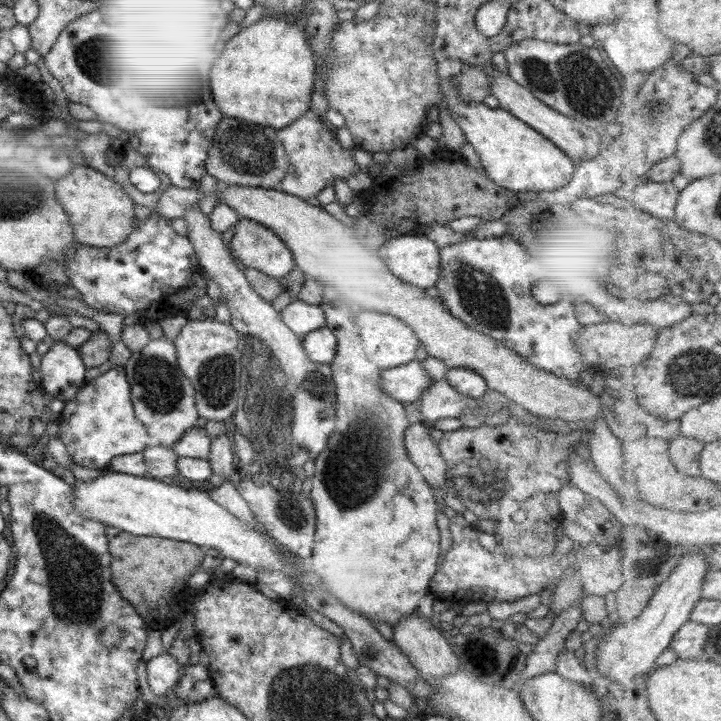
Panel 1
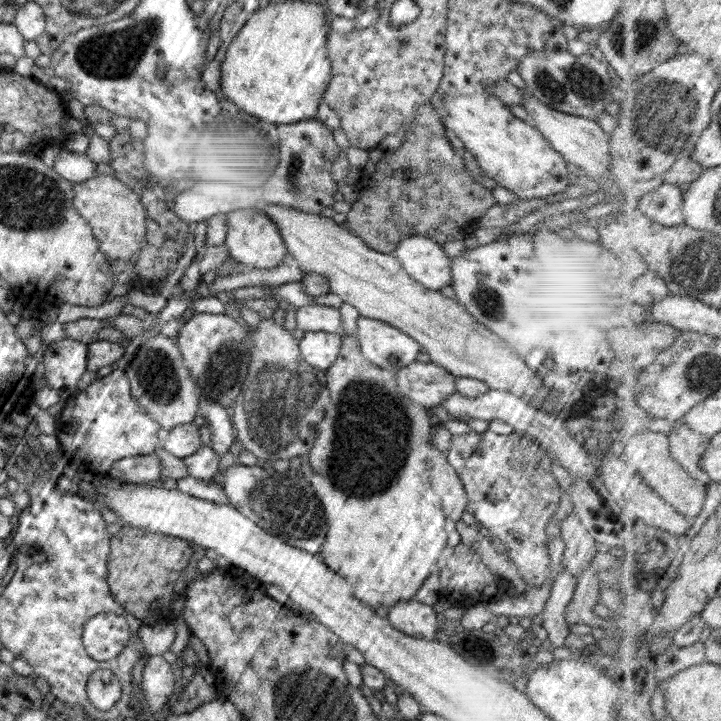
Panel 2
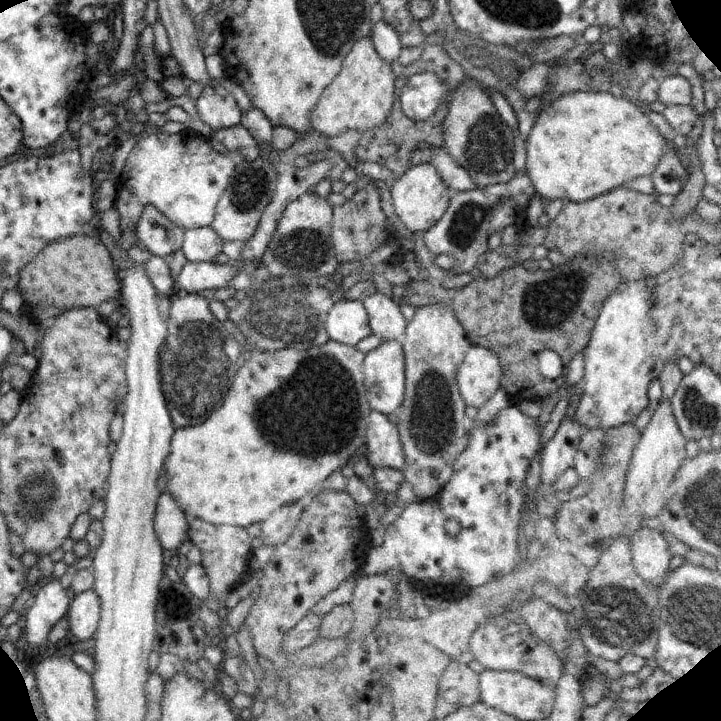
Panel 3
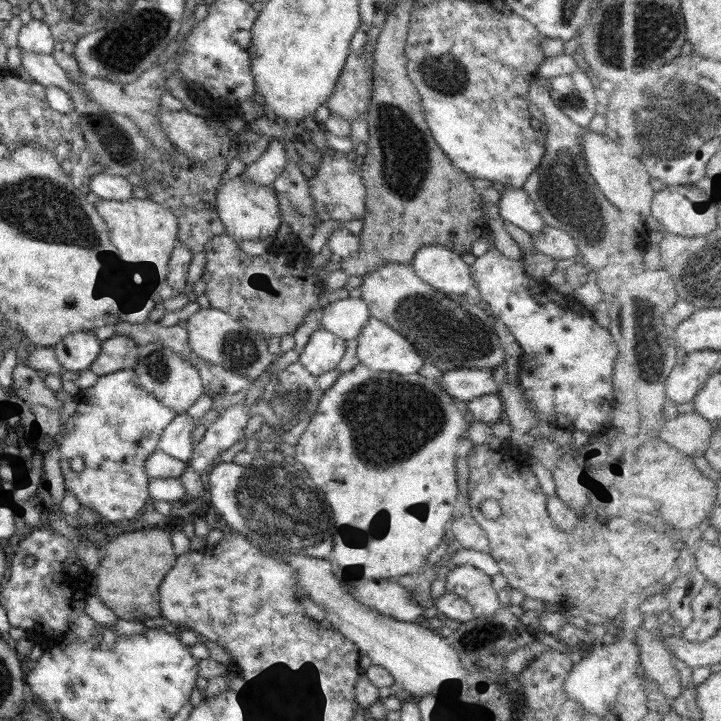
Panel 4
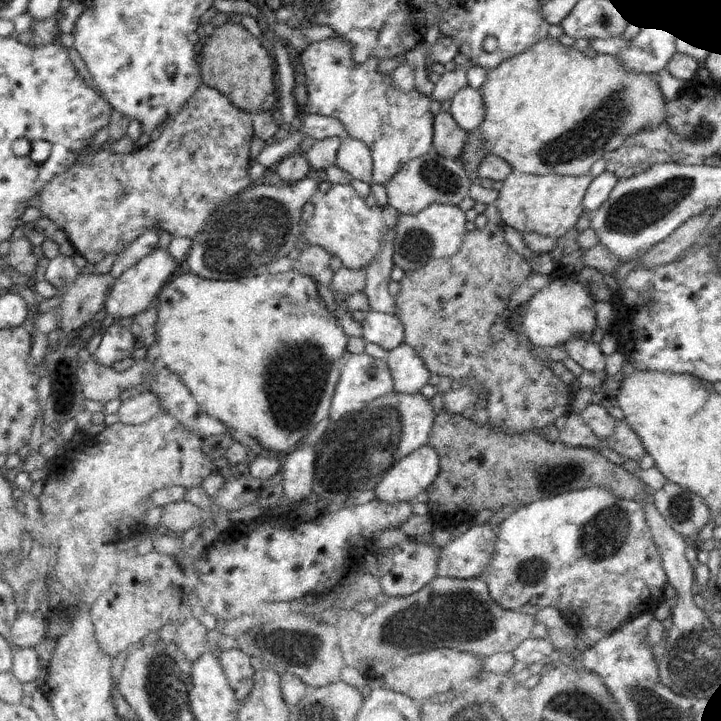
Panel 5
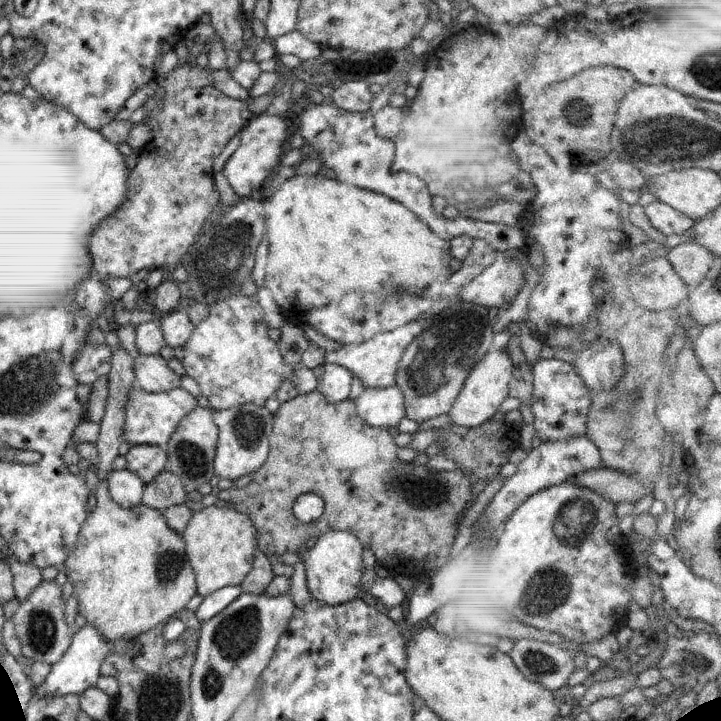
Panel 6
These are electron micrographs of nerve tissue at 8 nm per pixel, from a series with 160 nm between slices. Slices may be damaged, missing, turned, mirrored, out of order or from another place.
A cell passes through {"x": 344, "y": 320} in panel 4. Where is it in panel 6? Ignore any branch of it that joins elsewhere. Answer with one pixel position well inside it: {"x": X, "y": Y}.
{"x": 384, "y": 407}

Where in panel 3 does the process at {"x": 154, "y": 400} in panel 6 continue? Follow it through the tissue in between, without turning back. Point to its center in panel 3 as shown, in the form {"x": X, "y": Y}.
{"x": 181, "y": 174}

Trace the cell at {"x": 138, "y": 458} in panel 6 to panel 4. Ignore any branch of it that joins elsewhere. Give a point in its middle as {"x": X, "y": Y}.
{"x": 117, "y": 353}

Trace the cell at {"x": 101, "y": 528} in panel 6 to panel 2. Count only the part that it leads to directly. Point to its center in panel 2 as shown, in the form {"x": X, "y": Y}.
{"x": 14, "y": 212}

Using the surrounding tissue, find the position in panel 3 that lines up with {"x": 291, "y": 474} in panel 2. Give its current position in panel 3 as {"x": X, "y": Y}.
{"x": 227, "y": 358}

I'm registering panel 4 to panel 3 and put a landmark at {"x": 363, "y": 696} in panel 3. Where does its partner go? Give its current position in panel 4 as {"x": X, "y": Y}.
{"x": 651, "y": 528}

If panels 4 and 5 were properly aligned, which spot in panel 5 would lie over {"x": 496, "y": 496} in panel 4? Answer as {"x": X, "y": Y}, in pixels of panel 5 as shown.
{"x": 187, "y": 441}

